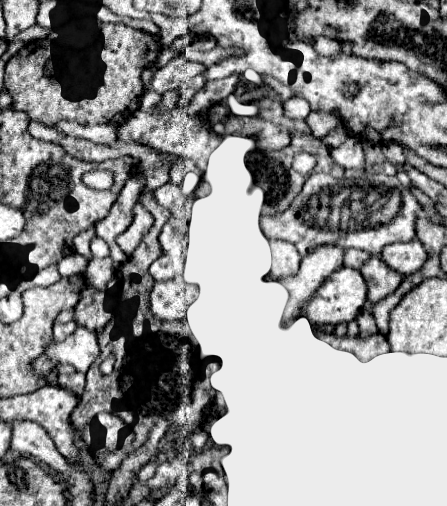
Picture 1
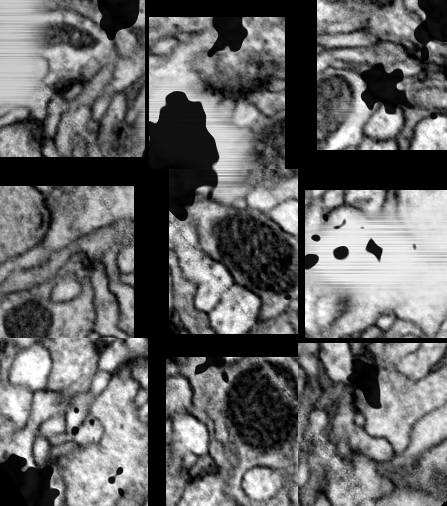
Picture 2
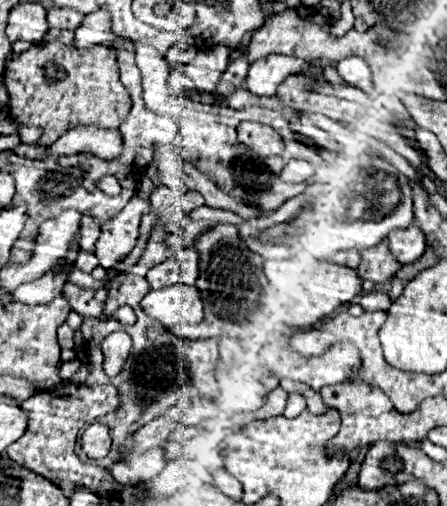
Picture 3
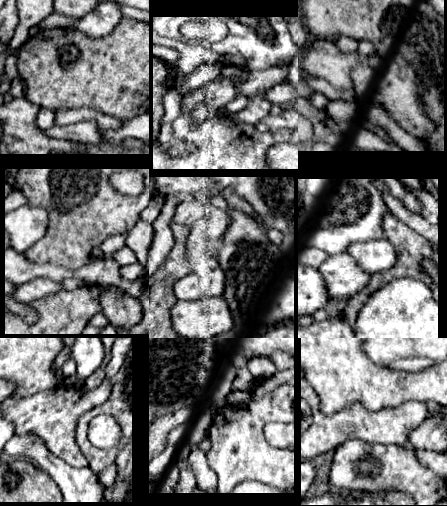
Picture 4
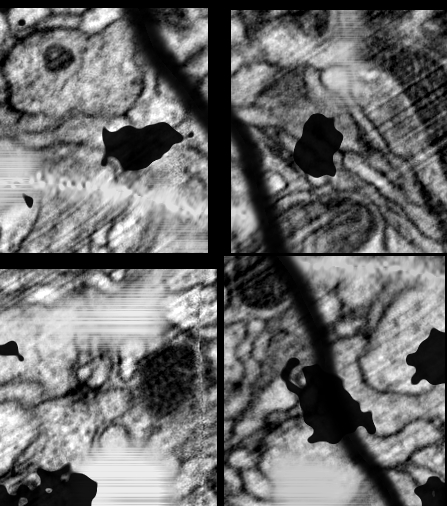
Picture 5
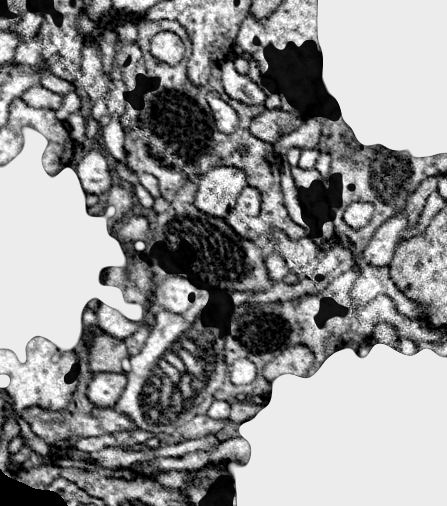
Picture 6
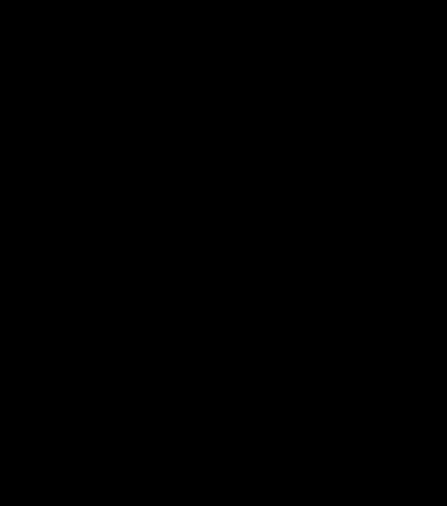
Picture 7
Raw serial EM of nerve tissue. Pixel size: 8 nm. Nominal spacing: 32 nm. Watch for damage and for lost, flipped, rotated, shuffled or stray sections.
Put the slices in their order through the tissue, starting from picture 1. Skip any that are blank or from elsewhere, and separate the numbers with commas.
1, 2, 4, 6, 5, 3

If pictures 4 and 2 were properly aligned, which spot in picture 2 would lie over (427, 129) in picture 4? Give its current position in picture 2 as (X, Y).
(352, 18)

